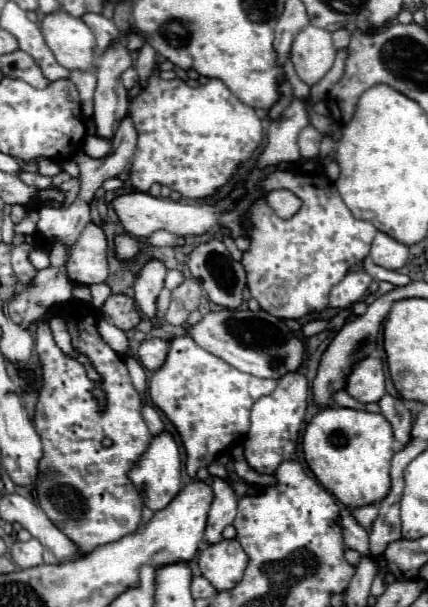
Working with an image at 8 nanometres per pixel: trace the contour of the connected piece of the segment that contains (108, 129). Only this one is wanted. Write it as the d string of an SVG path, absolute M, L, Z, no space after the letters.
M126 40L112 44L104 54L100 54L96 58L98 86L96 86L96 94L94 94L94 122L96 122L96 134L106 140L112 140L120 120L128 112L128 92L120 80L120 72L124 72L126 68L130 68L130 52L126 50Z

